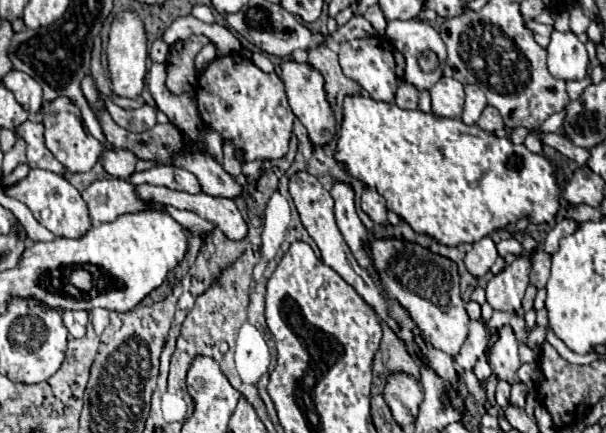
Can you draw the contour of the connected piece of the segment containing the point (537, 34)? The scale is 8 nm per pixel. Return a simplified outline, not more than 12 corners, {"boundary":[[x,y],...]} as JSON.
{"boundary":[[528,20],[526,28],[532,30],[540,46],[550,42],[552,26]]}

